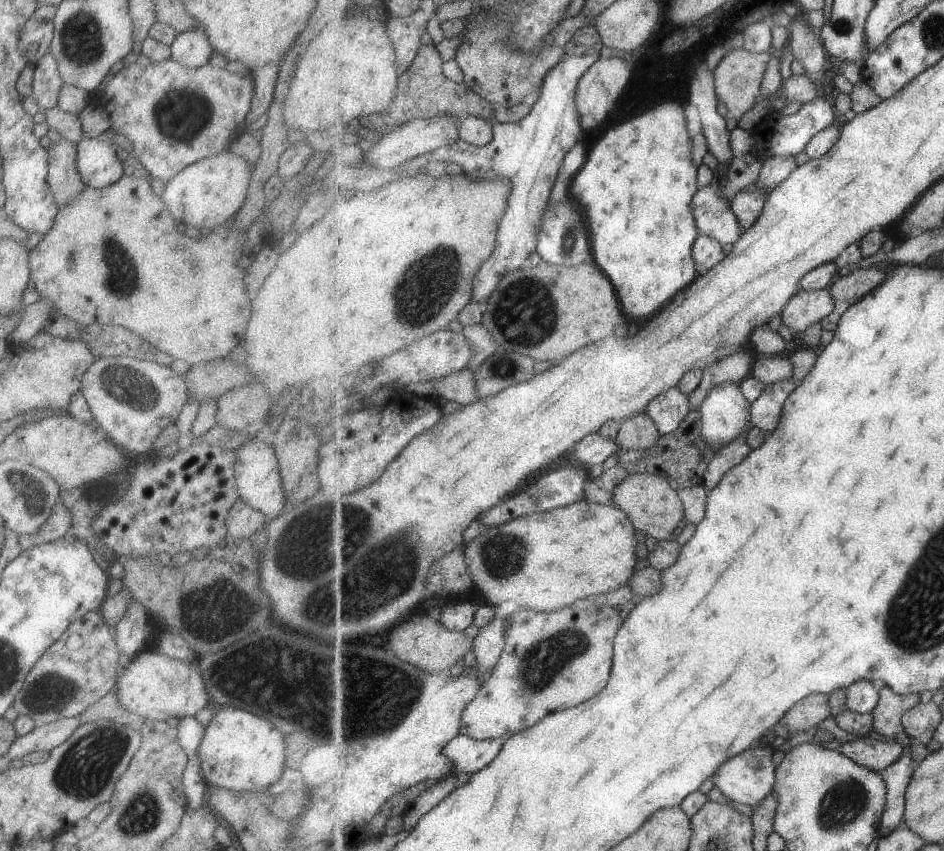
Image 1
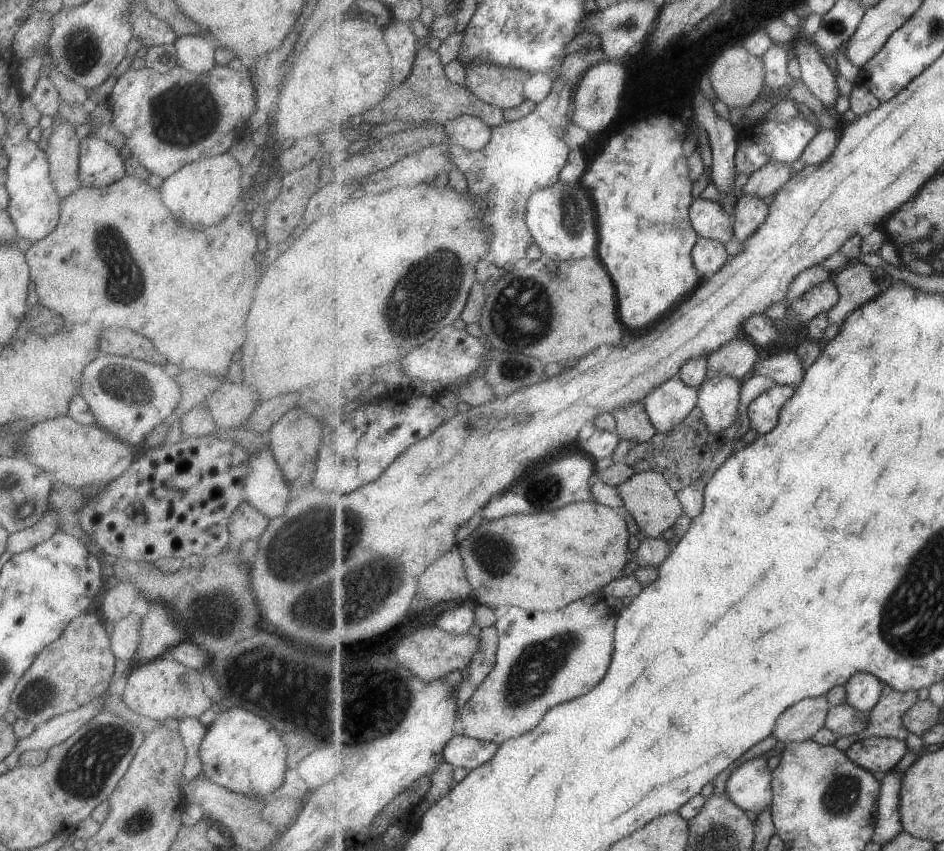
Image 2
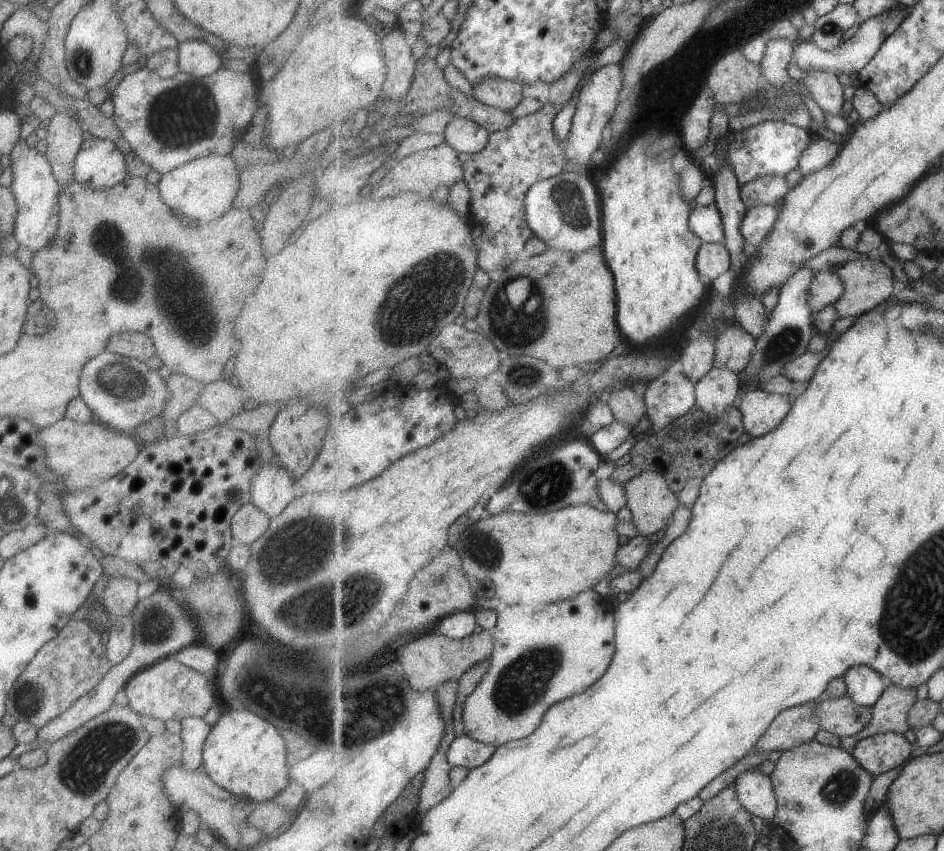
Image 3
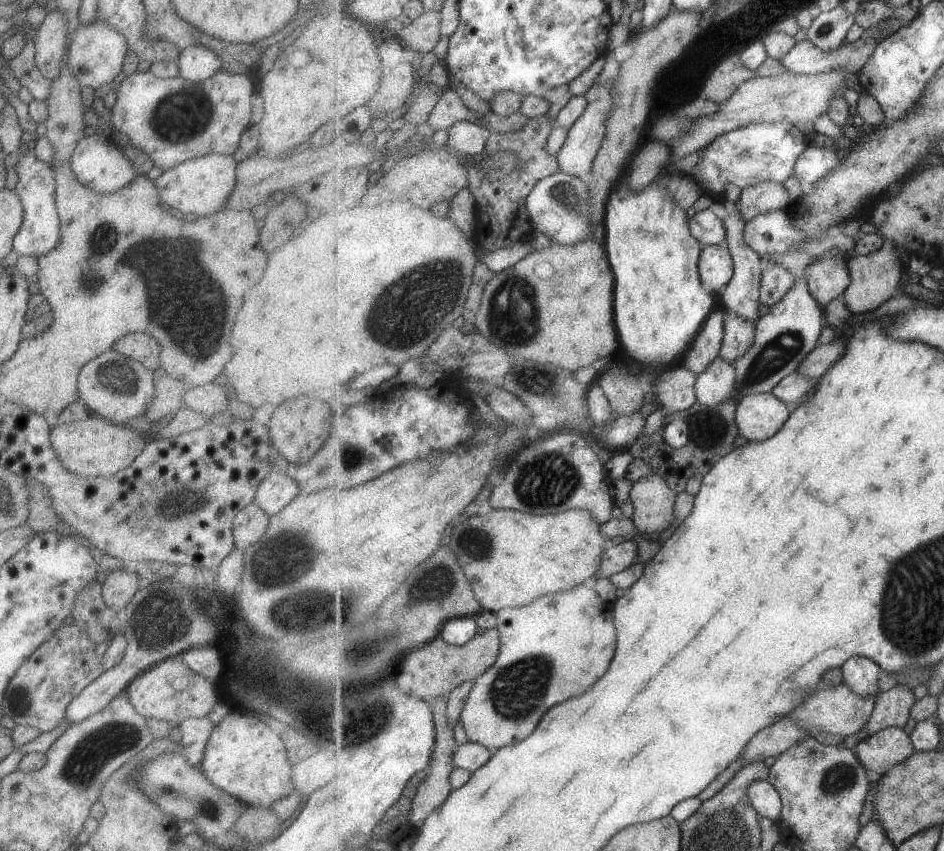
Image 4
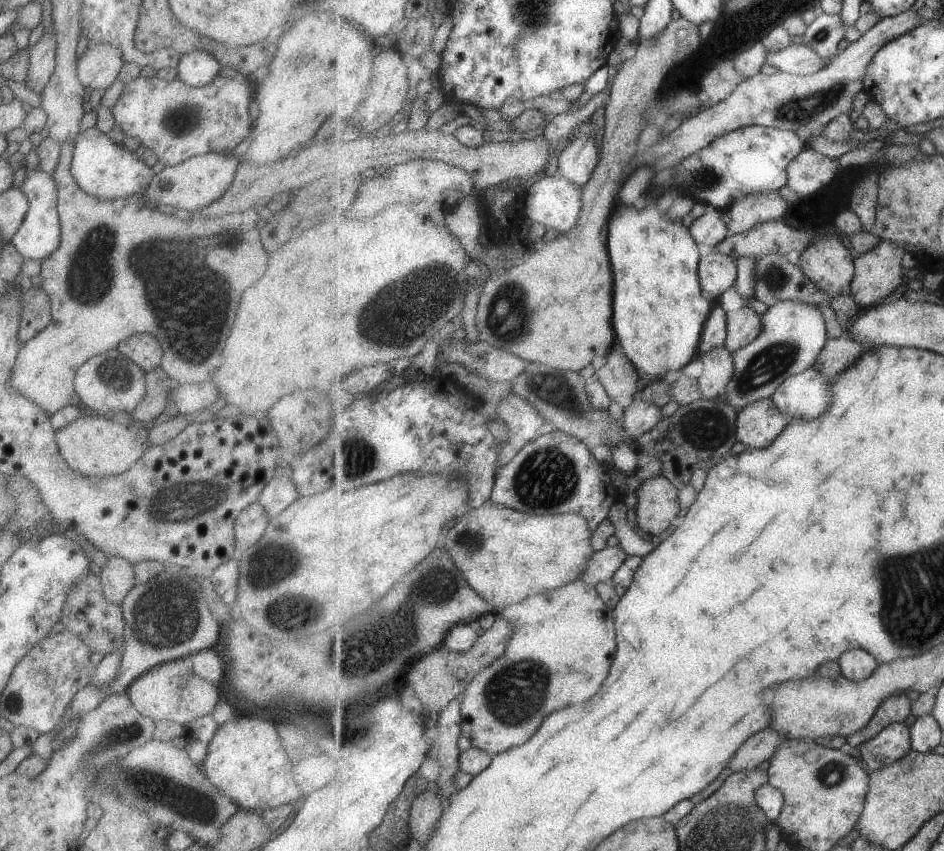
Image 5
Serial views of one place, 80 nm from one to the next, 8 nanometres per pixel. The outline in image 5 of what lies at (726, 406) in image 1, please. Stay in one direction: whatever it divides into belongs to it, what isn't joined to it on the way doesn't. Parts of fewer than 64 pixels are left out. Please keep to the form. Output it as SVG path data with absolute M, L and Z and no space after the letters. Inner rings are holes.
M723 345L698 359L702 363L702 372L697 380L703 398L713 400L720 397L735 372L733 353Z

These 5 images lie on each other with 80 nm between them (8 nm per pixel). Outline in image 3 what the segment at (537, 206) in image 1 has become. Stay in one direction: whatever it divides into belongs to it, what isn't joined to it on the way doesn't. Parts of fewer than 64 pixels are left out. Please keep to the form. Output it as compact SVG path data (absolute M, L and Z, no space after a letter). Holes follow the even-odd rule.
M546 103L542 110L517 119L505 130L491 133L489 145L476 154L461 153L465 181L471 188L470 223L473 240L480 254L480 268L492 278L504 272L525 255L525 246L534 236L527 219L526 198L537 182L565 171L567 158L563 143L555 136L553 120L563 105Z

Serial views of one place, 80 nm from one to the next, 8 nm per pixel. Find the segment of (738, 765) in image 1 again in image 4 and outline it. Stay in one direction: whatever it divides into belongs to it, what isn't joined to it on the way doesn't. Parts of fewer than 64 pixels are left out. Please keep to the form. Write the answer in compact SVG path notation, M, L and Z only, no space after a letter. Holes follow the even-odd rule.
M757 780L749 786L751 804L761 817L766 817L773 822L779 820L783 810L783 800L779 790L768 780Z

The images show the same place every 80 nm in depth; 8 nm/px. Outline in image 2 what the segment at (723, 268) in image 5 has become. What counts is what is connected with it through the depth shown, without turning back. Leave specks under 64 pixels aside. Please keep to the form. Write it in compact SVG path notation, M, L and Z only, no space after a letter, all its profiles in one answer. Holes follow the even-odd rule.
M700 237L692 253L702 279L715 274L731 257L722 242L705 237Z

